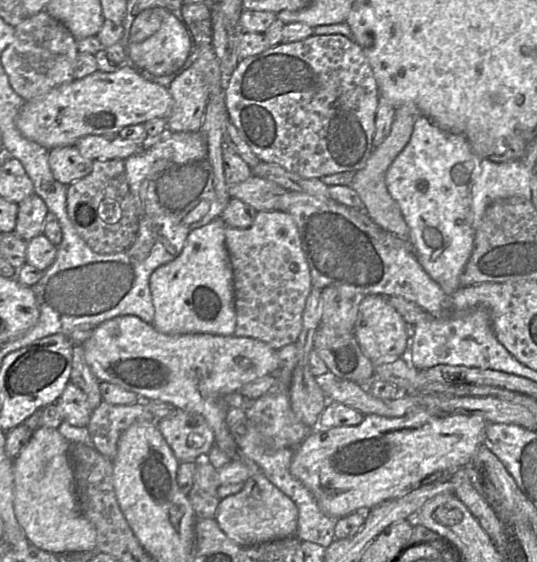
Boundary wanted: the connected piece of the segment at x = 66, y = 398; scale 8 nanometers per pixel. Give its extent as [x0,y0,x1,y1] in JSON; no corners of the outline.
[54,381,93,427]

